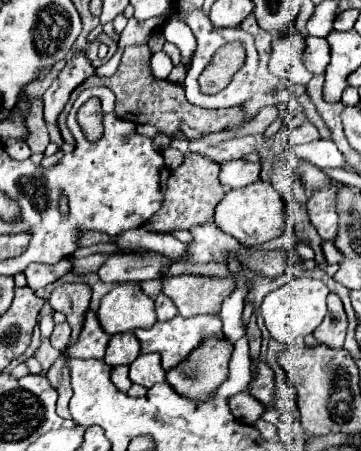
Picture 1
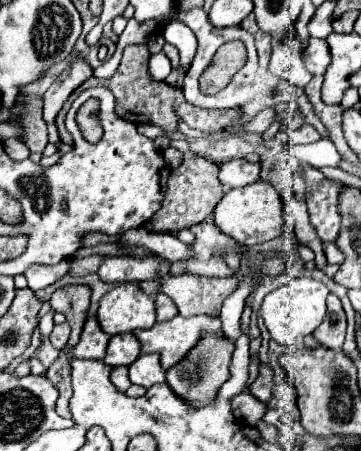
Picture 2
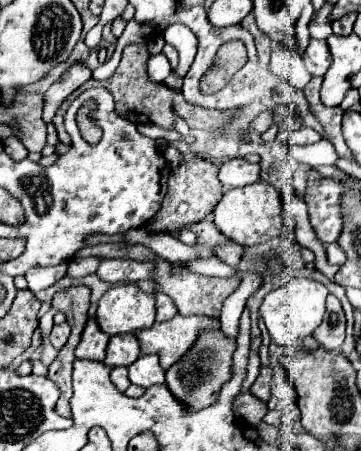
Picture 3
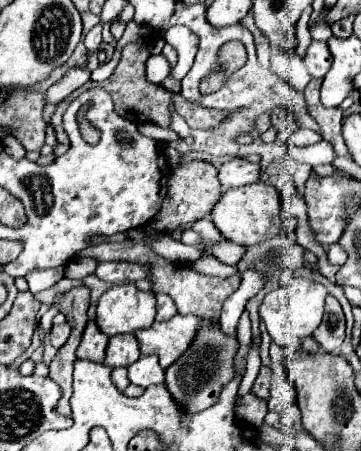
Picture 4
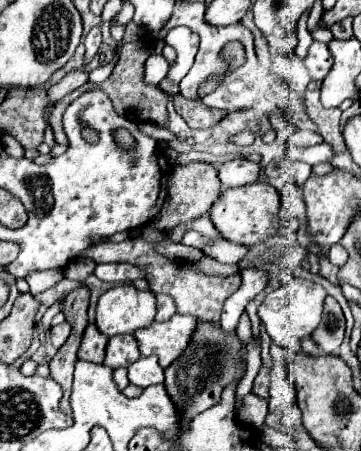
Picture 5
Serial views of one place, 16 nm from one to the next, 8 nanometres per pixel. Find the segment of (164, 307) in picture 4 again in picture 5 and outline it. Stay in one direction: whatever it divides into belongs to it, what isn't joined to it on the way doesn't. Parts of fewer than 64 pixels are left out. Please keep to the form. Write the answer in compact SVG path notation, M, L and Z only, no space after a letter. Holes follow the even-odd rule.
M158 294L156 298L158 298L158 314L156 314L156 320L158 320L158 322L164 322L164 320L168 320L172 314L176 314L172 296L168 296L168 294Z

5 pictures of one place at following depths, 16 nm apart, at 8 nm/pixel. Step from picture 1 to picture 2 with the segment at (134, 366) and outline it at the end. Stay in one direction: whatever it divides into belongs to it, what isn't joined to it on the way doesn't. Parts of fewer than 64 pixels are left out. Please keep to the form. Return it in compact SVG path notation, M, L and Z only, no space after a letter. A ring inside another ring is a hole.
M142 354L138 356L138 360L128 366L130 370L130 382L150 388L158 382L164 382L164 370L160 366L160 356L156 354Z

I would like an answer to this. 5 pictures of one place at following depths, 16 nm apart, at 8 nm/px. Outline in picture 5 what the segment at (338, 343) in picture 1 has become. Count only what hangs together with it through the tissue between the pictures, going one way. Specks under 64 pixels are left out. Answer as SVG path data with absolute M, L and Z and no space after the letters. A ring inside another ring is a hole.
M330 296L324 300L324 316L310 336L324 354L334 354L344 338L344 314L338 302Z

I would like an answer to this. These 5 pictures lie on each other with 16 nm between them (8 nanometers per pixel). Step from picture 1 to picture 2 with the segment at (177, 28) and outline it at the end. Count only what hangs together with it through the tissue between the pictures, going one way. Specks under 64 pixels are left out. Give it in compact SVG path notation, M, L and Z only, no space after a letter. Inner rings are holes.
M168 24L168 28L164 28L164 34L166 42L170 42L172 46L178 48L180 52L180 64L178 64L178 70L180 72L188 72L192 60L194 60L194 54L196 54L196 36L192 34L192 30L184 24Z

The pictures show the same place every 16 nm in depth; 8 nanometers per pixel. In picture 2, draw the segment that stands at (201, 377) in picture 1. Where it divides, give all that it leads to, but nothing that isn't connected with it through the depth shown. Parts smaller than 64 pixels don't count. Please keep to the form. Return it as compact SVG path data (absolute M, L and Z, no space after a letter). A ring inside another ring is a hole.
M222 334L202 336L198 344L192 348L192 352L188 352L178 364L174 364L166 372L166 384L178 398L190 402L194 408L202 408L210 404L216 398L216 392L220 390L220 386L230 378L230 360L232 360L234 348L236 348L234 340L228 340Z

